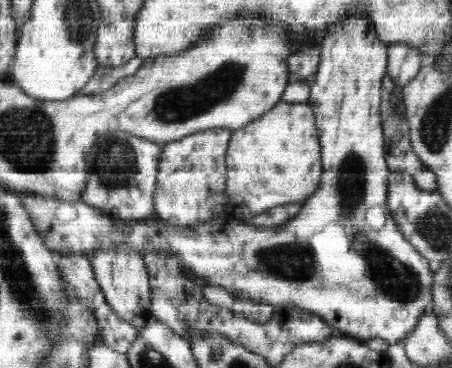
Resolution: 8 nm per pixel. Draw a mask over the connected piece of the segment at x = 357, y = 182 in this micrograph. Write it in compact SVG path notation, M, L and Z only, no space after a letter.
M354 16L330 24L318 47L320 62L307 103L315 114L319 132L322 176L318 190L286 224L276 228L258 228L229 216L184 227L168 225L155 218L120 222L80 200L59 201L34 194L24 198L22 205L28 211L44 245L58 254L64 251L88 257L98 249L120 243L138 249L142 256L162 249L162 252L176 255L184 271L192 278L206 285L224 287L233 296L273 307L308 310L326 321L330 327L339 330L342 336L362 342L380 338L391 345L404 340L417 328L421 316L432 308L434 271L430 263L406 240L386 205L391 172L386 164L382 128L384 100L381 91L387 74L388 45L376 38L369 18Z

